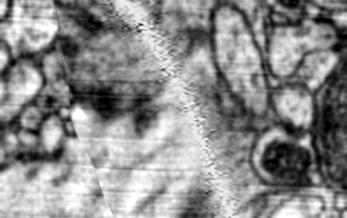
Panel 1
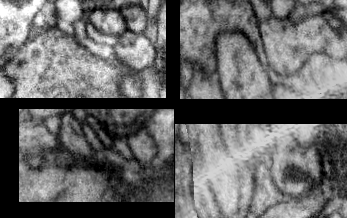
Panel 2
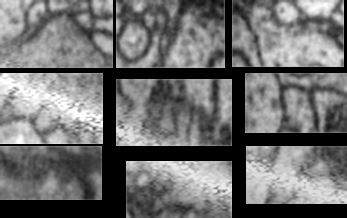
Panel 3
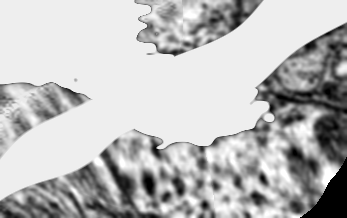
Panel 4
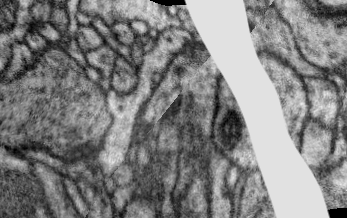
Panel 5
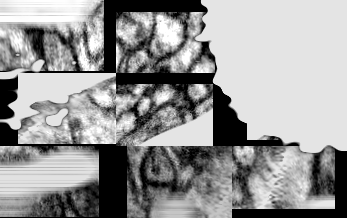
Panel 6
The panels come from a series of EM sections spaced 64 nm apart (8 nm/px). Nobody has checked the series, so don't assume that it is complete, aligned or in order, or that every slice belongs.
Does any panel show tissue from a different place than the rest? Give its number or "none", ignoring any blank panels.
4

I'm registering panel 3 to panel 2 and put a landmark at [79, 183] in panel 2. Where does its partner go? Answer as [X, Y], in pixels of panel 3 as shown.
[59, 165]

